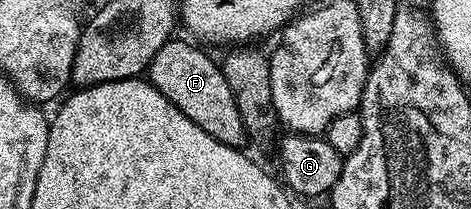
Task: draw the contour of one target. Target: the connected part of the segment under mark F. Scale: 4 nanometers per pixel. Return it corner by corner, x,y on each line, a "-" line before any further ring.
172,38
160,46
160,50
156,50
156,58
152,58
148,69
150,84
156,86
156,90
160,90
160,94
164,94
164,98
168,98
168,102
180,110
180,114
188,114
188,118
192,118
200,130
228,146
242,148
247,143
248,133
244,122
240,122
240,110
236,110
236,98
232,98
232,88
224,78
221,63
213,60
205,52
205,47
189,39
178,39

